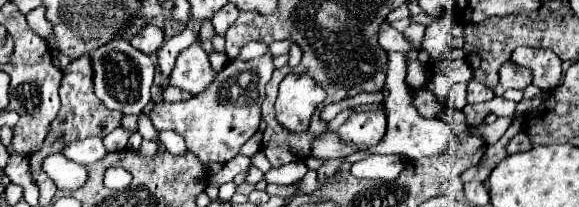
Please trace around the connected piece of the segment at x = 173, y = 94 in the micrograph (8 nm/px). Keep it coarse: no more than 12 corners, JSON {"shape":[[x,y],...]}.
{"shape":[[164,89],[164,101],[186,101],[192,95],[176,89]]}

